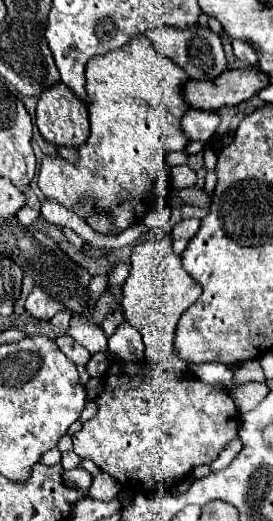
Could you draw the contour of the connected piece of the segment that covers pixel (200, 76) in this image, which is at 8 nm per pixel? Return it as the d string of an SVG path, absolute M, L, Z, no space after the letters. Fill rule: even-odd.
M163 26L161 30L147 30L145 36L153 42L157 52L169 60L173 60L177 66L181 66L189 78L195 80L213 80L217 78L225 68L225 54L223 54L223 44L219 34L215 34L207 26L185 26L185 28L175 28L175 26Z

